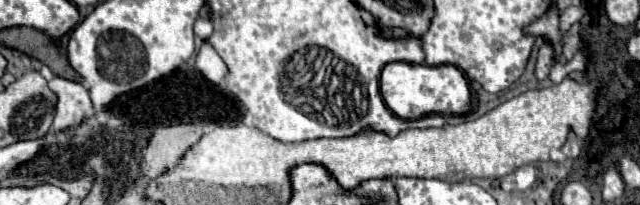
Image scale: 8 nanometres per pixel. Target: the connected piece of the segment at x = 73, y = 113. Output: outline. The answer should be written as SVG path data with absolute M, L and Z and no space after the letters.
M55 75L49 81L49 89L57 95L55 121L53 121L55 131L61 131L71 125L79 125L85 117L93 113L89 93L81 83Z

